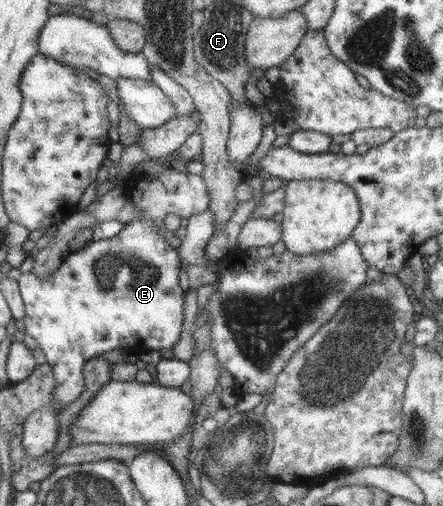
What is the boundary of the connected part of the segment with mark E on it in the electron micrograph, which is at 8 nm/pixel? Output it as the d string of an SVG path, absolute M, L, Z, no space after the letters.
M173 168L149 177L136 177L136 185L126 194L133 203L133 207L141 213L139 218L124 221L120 231L109 239L99 240L97 243L86 243L84 249L69 253L60 262L60 267L52 273L52 277L38 279L32 273L21 273L18 277L18 290L24 303L25 333L36 340L37 347L43 351L45 362L51 367L54 379L53 399L51 405L33 411L22 427L21 444L30 457L38 457L55 444L58 424L55 413L84 389L82 368L85 361L100 356L104 351L121 347L127 349L140 345L146 349L159 352L161 349L171 349L176 343L182 319L184 317L184 293L178 285L180 261L176 249L172 249L159 228L163 225L166 215L178 215L189 218L196 212L207 209L208 198L206 186L201 174L183 173Z

